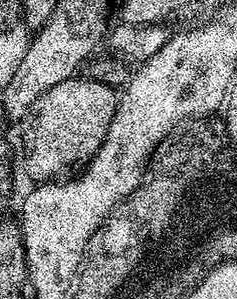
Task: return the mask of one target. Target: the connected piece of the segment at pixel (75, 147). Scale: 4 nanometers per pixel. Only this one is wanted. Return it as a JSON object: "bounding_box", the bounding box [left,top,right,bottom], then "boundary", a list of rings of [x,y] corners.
{"bounding_box":[22,80,120,182],"boundary":[[[81,80],[78,81],[79,88],[64,86],[45,90],[45,94],[33,102],[31,111],[25,117],[22,125],[23,164],[35,182],[54,182],[70,177],[90,162],[101,142],[105,142],[105,134],[109,134],[120,93],[100,80]]]}

